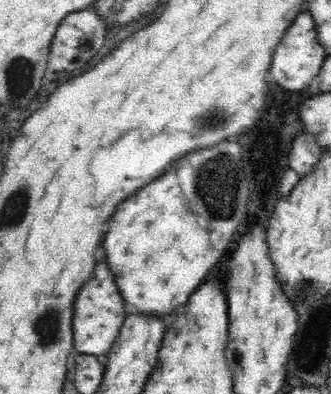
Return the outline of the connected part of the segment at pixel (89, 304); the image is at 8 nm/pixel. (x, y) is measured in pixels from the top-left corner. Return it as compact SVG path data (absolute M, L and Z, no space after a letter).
M100 262L94 270L94 276L80 290L76 304L74 304L74 344L76 344L76 350L84 352L84 354L96 354L97 357L104 359L120 334L120 326L124 322L124 316L126 316L124 298L120 296L120 290L114 282L114 274L110 272L106 262Z

